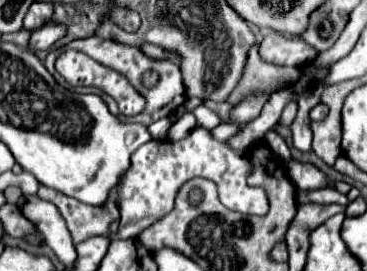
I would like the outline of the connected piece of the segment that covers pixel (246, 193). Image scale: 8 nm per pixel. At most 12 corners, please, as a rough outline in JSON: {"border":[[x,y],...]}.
{"border":[[195,128],[151,140],[119,184],[119,230],[133,238],[173,208],[195,176],[219,186],[223,206],[269,210],[247,186],[245,152]]}

